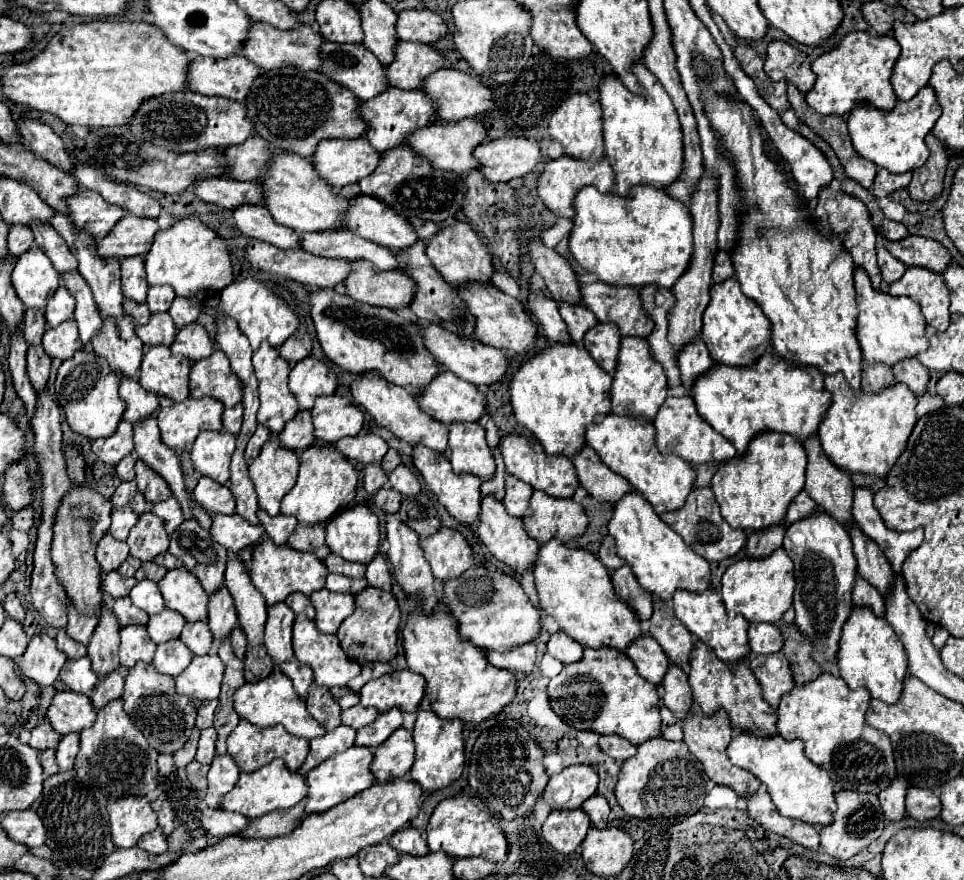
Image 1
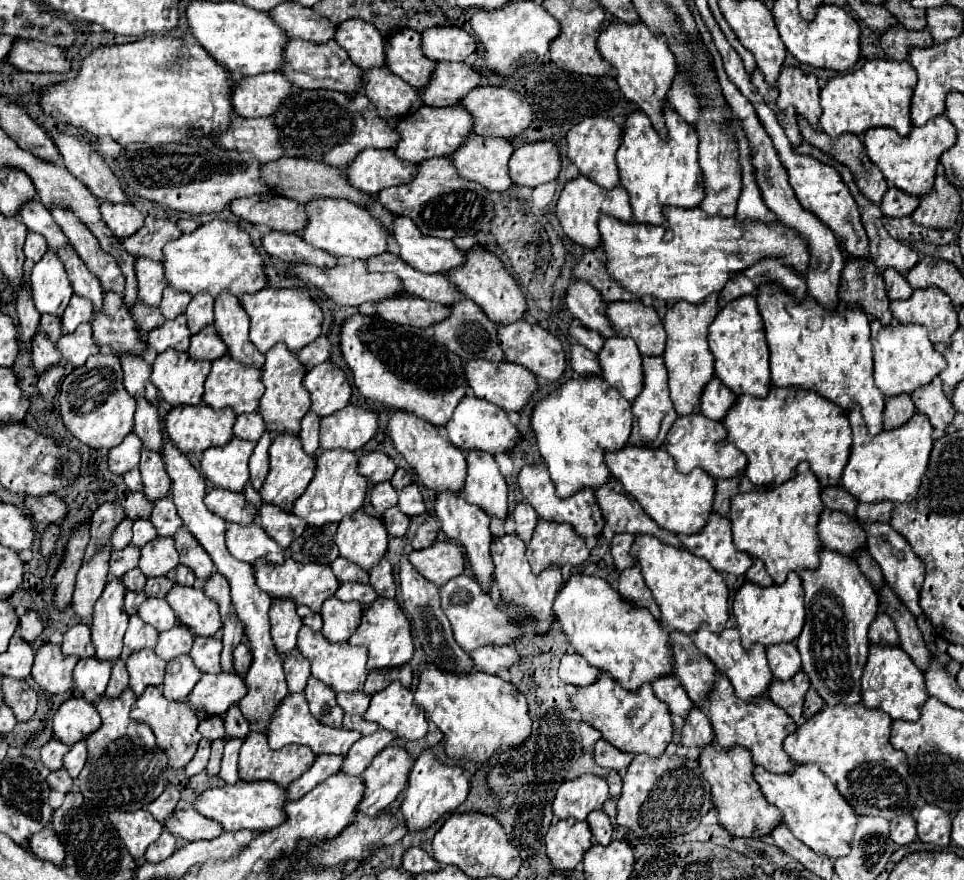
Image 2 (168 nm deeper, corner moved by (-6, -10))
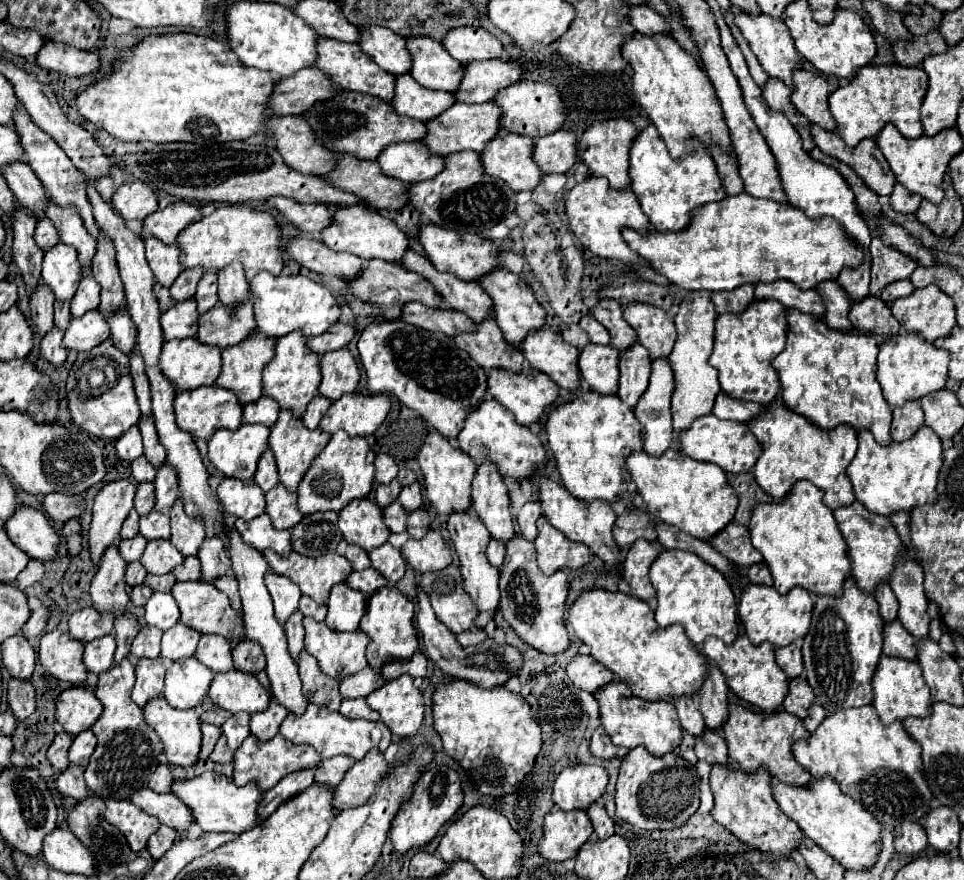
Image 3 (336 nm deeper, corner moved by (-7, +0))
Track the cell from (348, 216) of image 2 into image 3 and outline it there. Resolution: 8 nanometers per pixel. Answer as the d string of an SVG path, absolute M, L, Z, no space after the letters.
M349 205L335 209L333 223L321 231L321 241L329 245L333 251L343 251L357 255L361 259L383 259L389 263L401 263L403 253L409 249L407 235L385 215L381 213L369 213L369 209L361 205Z

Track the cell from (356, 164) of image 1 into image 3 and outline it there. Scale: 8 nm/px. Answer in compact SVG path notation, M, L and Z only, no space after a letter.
M423 141L393 143L383 149L377 161L383 173L411 185L435 177L445 167L445 157L431 153Z

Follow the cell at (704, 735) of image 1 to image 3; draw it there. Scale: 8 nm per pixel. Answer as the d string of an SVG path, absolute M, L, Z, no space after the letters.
M705 731L701 737L697 737L695 743L695 755L701 761L707 761L713 765L711 769L711 789L715 795L715 807L711 811L713 819L729 829L741 843L763 851L771 853L775 857L789 857L797 847L799 841L803 839L801 829L781 813L777 801L773 799L771 793L771 775L767 769L759 769L755 773L743 773L741 769L733 769L729 765L729 755L727 755L727 743L719 731Z

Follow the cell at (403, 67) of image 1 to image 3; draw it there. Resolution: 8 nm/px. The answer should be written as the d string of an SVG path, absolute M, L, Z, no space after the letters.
M473 61L465 65L465 77L461 81L455 99L461 103L487 103L493 101L499 89L523 79L521 65L513 61Z

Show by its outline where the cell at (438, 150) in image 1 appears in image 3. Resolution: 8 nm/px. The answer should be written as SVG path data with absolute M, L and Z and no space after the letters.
M517 133L495 137L481 155L487 175L503 179L513 191L533 191L541 183L541 169L533 161L533 139Z

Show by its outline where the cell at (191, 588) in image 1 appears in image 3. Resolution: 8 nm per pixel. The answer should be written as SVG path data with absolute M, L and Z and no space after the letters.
M185 581L185 583L175 583L173 587L173 597L181 609L181 623L189 625L191 629L207 635L215 633L231 641L231 645L239 643L245 639L245 625L243 625L243 613L237 613L231 605L225 593L215 589L215 585L205 583L205 581Z

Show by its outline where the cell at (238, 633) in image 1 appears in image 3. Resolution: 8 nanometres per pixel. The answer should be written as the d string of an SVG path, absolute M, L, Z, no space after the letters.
M241 641L235 649L233 649L233 661L235 661L235 669L243 671L243 673L251 673L257 675L265 669L265 655L263 649L255 643L255 641Z

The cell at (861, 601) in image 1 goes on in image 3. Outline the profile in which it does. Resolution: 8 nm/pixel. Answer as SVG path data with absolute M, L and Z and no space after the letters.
M899 621L885 625L883 653L889 657L915 661L915 639L903 629L903 625Z

